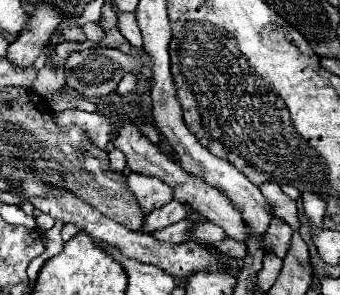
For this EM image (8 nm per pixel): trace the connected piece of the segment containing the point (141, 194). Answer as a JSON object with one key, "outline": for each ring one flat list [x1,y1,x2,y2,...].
{"outline":[[131,173,127,177,127,187,133,193,133,197,137,199,141,211,145,211,145,213,159,209,161,205,167,205,173,199,171,187,165,185,163,181,159,181,157,177,145,177,145,175]]}

